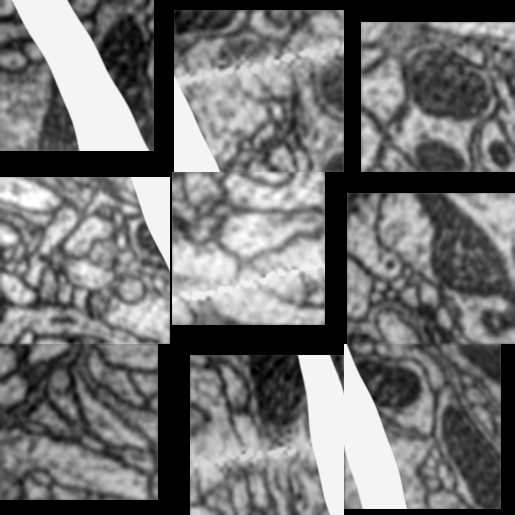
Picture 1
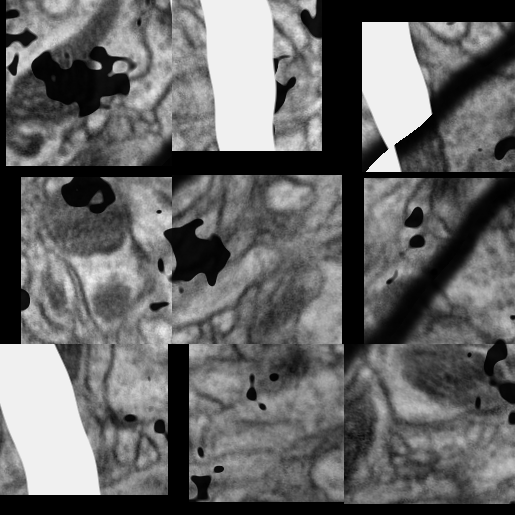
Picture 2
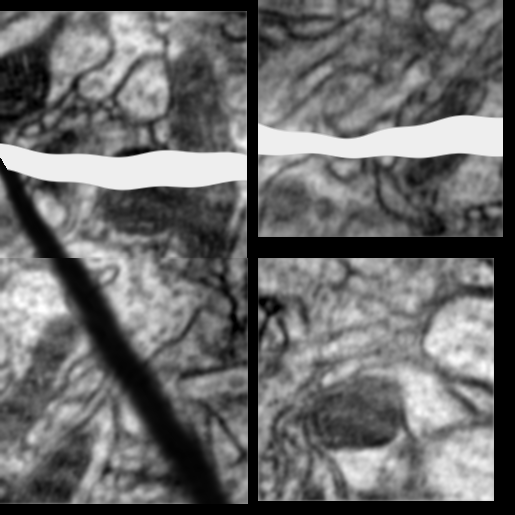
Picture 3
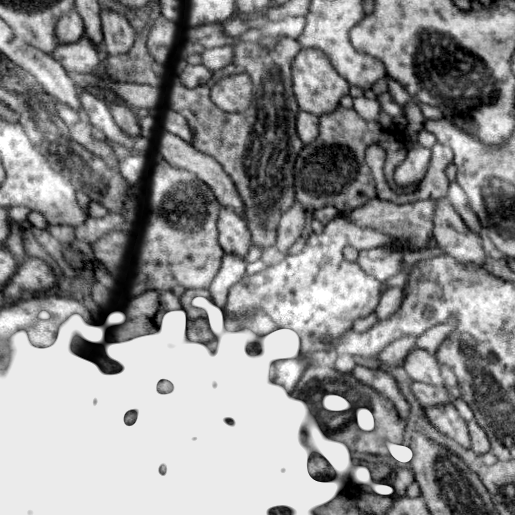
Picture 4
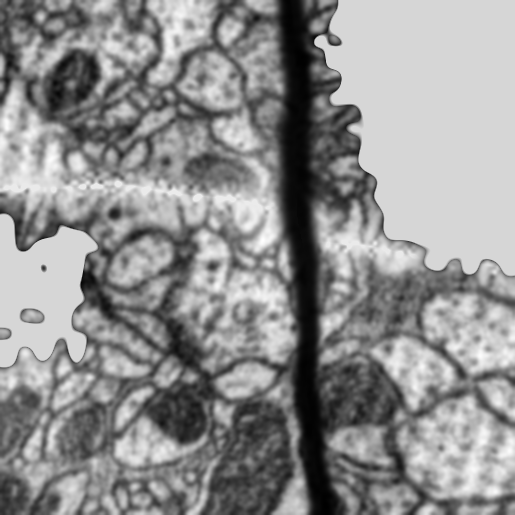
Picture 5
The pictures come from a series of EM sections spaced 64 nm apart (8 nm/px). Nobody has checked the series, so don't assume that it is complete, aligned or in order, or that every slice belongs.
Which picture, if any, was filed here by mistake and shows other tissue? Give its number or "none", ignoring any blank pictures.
none

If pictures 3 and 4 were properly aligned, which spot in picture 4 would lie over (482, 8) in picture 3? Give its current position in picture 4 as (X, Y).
(35, 50)

